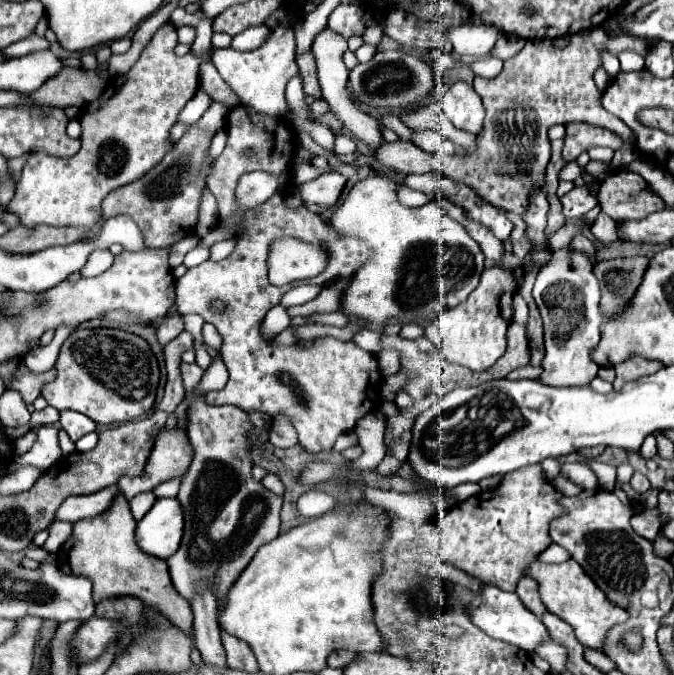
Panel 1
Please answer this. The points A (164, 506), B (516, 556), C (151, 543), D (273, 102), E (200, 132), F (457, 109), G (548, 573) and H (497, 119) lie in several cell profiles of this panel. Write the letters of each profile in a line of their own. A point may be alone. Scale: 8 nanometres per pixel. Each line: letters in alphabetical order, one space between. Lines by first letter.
A C
B
D
E
F
G
H

